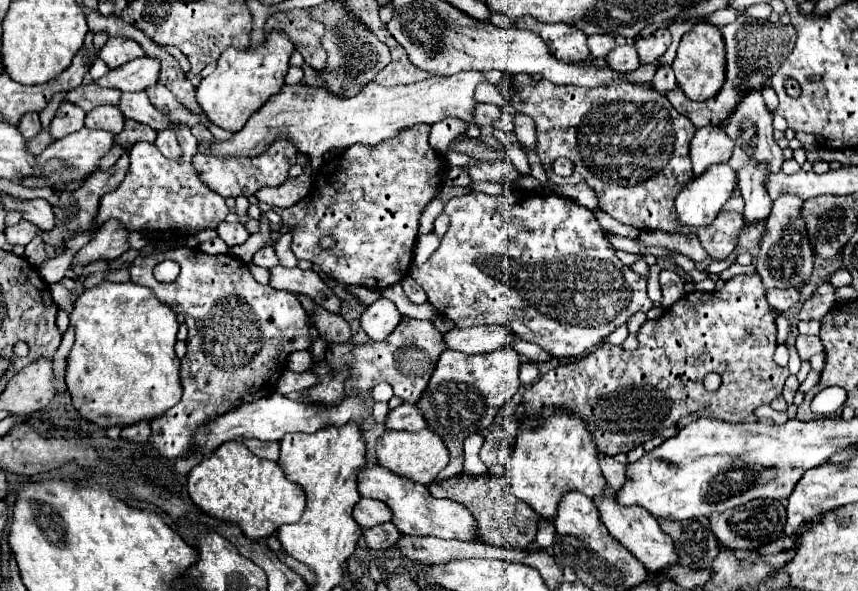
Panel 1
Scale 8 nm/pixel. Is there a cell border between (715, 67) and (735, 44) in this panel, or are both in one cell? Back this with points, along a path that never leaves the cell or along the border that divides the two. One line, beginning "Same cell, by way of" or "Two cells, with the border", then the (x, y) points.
Two cells, with the border (696, 102), (704, 102), (715, 97), (724, 84), (726, 78), (726, 56), (721, 29)

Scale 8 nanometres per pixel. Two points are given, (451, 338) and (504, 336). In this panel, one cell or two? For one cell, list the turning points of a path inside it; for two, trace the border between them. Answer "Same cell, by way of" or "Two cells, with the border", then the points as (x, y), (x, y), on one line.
Same cell, by way of (478, 337)

